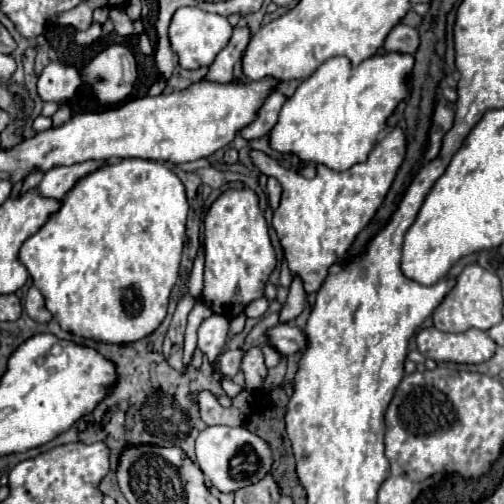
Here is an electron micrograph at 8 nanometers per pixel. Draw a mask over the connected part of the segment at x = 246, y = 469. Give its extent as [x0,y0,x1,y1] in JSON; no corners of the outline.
[195,425,273,493]

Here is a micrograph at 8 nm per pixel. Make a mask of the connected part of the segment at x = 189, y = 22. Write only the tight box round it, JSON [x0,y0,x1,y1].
[169,7,233,69]

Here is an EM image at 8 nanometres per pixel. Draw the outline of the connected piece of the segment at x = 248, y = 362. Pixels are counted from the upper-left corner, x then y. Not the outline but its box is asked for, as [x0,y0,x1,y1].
[241,347,267,393]

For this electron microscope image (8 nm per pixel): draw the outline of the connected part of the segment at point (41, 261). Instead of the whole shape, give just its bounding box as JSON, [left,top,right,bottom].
[19,159,189,345]

